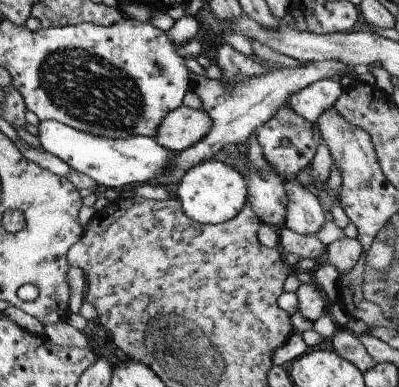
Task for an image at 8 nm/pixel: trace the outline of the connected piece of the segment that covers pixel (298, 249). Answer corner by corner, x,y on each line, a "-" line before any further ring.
284,225
278,230
278,245
283,254
292,253
300,259
314,258
324,261
326,246
314,234
296,233

